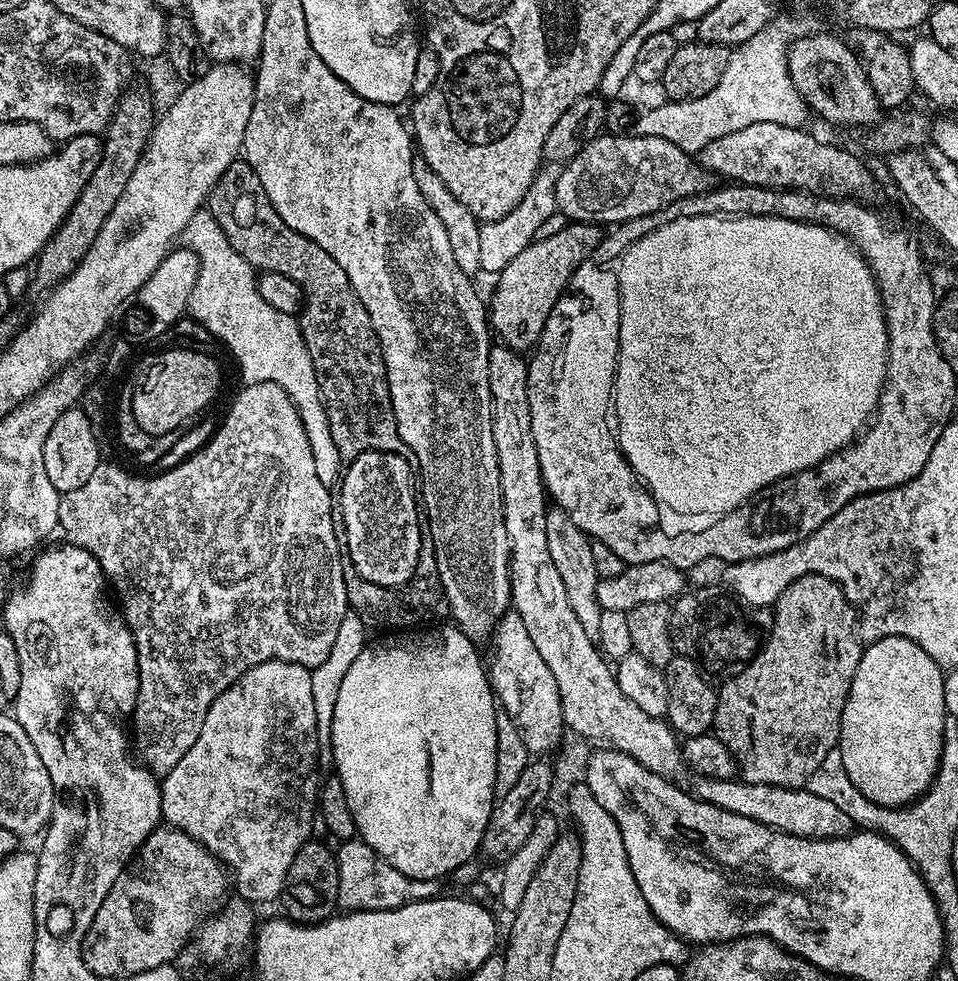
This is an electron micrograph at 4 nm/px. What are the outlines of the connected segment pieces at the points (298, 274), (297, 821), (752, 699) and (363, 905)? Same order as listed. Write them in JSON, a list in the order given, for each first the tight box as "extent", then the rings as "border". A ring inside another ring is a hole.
[{"extent":[206,158,418,470],"border":[[[237,158],[235,162],[224,171],[222,178],[218,178],[218,182],[212,187],[212,192],[207,198],[206,208],[207,211],[211,212],[212,217],[216,219],[218,226],[222,226],[222,230],[226,234],[226,238],[230,242],[232,249],[238,254],[242,254],[242,258],[246,258],[246,262],[250,262],[253,268],[259,270],[261,273],[273,272],[274,274],[286,274],[286,278],[290,278],[300,284],[304,293],[302,311],[298,316],[300,333],[306,342],[306,350],[310,354],[310,362],[314,362],[314,374],[318,378],[320,397],[326,406],[326,418],[330,422],[330,434],[334,434],[334,446],[338,446],[338,454],[340,455],[341,461],[351,462],[358,458],[359,455],[368,451],[396,452],[406,460],[407,466],[413,470],[418,469],[418,458],[415,456],[414,450],[410,450],[410,446],[406,446],[406,442],[402,442],[402,436],[398,434],[398,430],[396,429],[392,399],[390,398],[390,390],[388,389],[388,375],[386,374],[386,366],[384,365],[382,346],[378,342],[378,334],[370,322],[370,314],[366,310],[366,306],[362,306],[362,302],[358,298],[354,286],[350,286],[350,278],[346,278],[346,270],[342,270],[342,266],[338,266],[338,262],[334,262],[334,258],[330,258],[330,254],[326,254],[326,250],[322,250],[322,246],[318,246],[318,242],[314,242],[310,238],[306,238],[302,234],[290,230],[290,226],[286,226],[286,222],[282,222],[282,218],[278,218],[278,214],[274,210],[270,198],[266,198],[266,190],[262,190],[262,182],[258,178],[258,174],[254,174],[254,170],[243,158]]]},{"extent":[160,660,322,902],"border":[[[267,660],[250,670],[246,670],[246,674],[238,677],[212,703],[206,714],[206,722],[202,722],[202,730],[198,734],[194,746],[190,746],[190,750],[186,750],[186,754],[182,754],[182,762],[178,762],[178,766],[174,766],[168,771],[160,785],[160,797],[162,798],[160,815],[163,823],[186,833],[208,849],[230,873],[231,879],[234,881],[234,888],[241,892],[237,893],[248,902],[272,900],[276,895],[277,899],[283,893],[290,866],[302,845],[309,843],[311,836],[308,835],[312,832],[312,823],[317,823],[318,820],[318,797],[322,787],[322,775],[320,776],[322,749],[318,738],[318,714],[314,714],[314,693],[310,686],[311,682],[310,669],[285,660]]]},{"extent":[714,576,862,788],"border":[[[803,576],[798,578],[776,599],[774,605],[776,613],[772,616],[772,633],[768,641],[763,641],[762,647],[757,651],[746,667],[731,680],[723,681],[719,685],[716,698],[716,722],[714,735],[724,743],[736,759],[739,775],[747,780],[749,784],[773,784],[783,788],[802,788],[807,785],[808,779],[822,766],[826,754],[830,754],[840,743],[840,723],[842,722],[842,710],[846,706],[846,698],[850,694],[850,686],[854,682],[854,674],[858,670],[860,653],[862,651],[862,640],[858,635],[858,612],[848,601],[846,594],[840,586],[825,576]]]},{"extent":[335,838,410,912],"border":[[[353,838],[343,841],[339,847],[335,849],[335,854],[340,865],[338,894],[341,909],[353,912],[381,912],[391,908],[400,908],[403,904],[409,903],[410,881],[408,877],[394,870],[394,866],[390,866],[390,862],[383,860],[365,840]]]}]

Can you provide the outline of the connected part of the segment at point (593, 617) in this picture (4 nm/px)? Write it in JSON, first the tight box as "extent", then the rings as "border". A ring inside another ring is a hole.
{"extent":[546,506,602,638],"border":[[[555,506],[549,507],[546,514],[546,538],[550,546],[550,559],[554,561],[554,567],[562,577],[562,586],[566,586],[566,598],[570,598],[570,606],[573,607],[578,622],[582,622],[586,634],[596,638],[602,609],[598,602],[601,578],[595,570],[591,549],[593,541],[578,526],[574,526],[570,514]]]}

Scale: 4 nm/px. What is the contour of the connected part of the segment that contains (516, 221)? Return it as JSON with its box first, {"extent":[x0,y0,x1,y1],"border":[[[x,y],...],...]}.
{"extent":[478,163,561,274],"border":[[[545,163],[533,178],[530,190],[526,190],[522,202],[518,202],[518,206],[514,206],[514,210],[510,210],[506,218],[481,223],[478,234],[480,266],[485,273],[488,271],[499,274],[503,268],[510,266],[510,262],[514,262],[514,258],[518,258],[518,254],[522,254],[522,250],[526,250],[526,246],[530,246],[532,241],[541,235],[540,227],[552,215],[557,215],[556,187],[560,170],[561,165]]]}

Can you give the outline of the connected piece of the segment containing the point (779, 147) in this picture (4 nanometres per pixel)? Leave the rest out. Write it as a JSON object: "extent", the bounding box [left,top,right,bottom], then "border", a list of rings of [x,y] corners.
{"extent":[698,122,872,198],"border":[[[754,122],[754,126],[746,126],[746,130],[734,130],[734,134],[722,134],[722,138],[714,138],[714,142],[707,144],[698,153],[698,163],[705,172],[713,177],[725,176],[722,178],[728,182],[763,188],[790,188],[837,198],[868,198],[864,196],[872,192],[871,170],[854,153],[835,148],[832,144],[823,144],[804,131],[803,127],[778,126],[778,122]]]}

